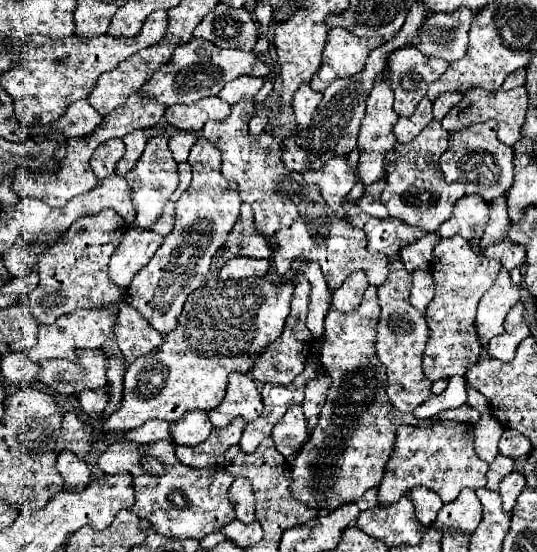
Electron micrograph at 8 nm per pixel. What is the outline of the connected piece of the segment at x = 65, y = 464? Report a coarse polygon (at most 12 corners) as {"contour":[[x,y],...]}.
{"contour":[[68,450],[56,468],[64,490],[82,492],[90,482],[88,464]]}

